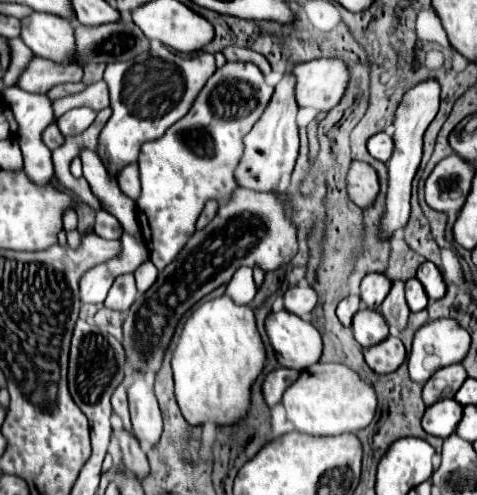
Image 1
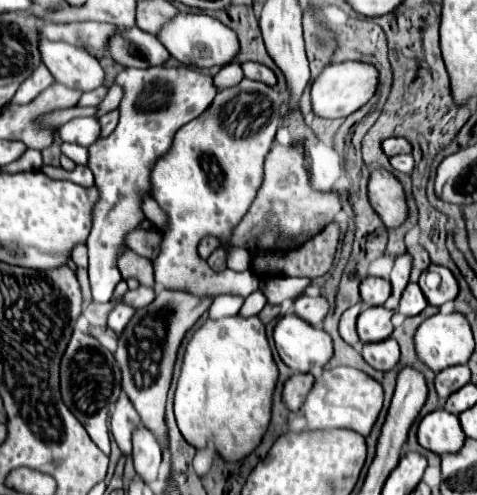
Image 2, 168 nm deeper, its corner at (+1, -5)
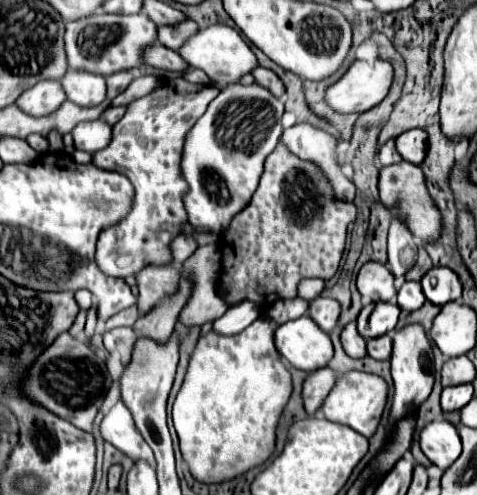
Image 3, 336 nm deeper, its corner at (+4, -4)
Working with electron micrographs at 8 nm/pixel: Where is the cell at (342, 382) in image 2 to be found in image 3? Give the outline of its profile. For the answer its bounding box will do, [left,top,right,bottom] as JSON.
[319,370,387,438]

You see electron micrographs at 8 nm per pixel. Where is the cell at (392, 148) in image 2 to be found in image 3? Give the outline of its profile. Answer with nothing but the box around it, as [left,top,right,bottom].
[395,130,427,164]

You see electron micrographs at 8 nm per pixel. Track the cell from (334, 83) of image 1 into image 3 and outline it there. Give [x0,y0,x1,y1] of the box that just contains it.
[325,60,393,114]

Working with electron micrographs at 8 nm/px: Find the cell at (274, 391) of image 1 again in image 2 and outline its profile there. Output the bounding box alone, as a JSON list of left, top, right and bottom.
[282,373,314,411]

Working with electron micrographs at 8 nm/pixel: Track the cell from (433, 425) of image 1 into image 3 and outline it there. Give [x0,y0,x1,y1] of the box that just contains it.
[419,420,461,470]

